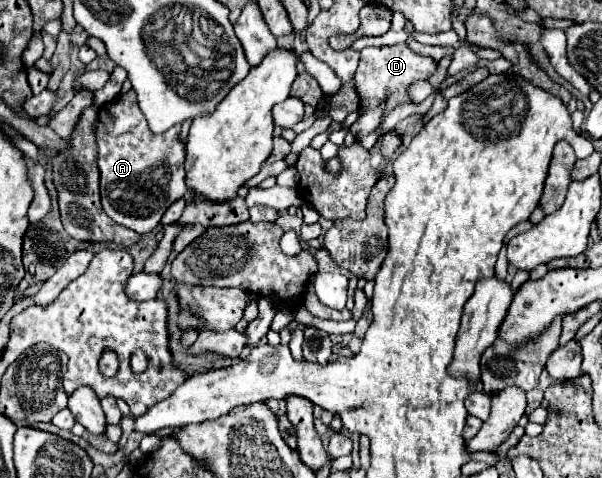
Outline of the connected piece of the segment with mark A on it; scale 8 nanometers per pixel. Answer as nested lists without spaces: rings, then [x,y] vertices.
[[[129,90],[127,94],[119,94],[109,104],[99,108],[97,124],[93,130],[97,140],[97,166],[99,166],[103,210],[113,222],[131,228],[139,234],[147,234],[155,230],[165,210],[185,194],[185,168],[183,168],[185,144],[179,138],[181,124],[175,124],[163,134],[153,134],[147,126],[145,116],[137,106],[137,96],[133,96],[133,90]]]

